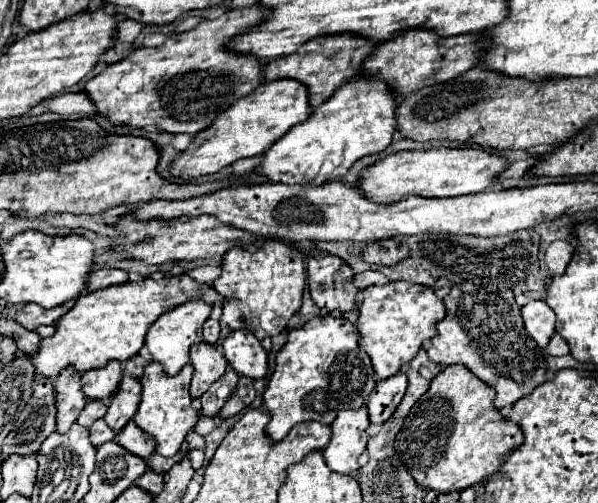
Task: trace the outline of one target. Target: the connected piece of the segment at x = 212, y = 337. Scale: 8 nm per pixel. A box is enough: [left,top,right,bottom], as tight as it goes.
[204,319,220,343]

